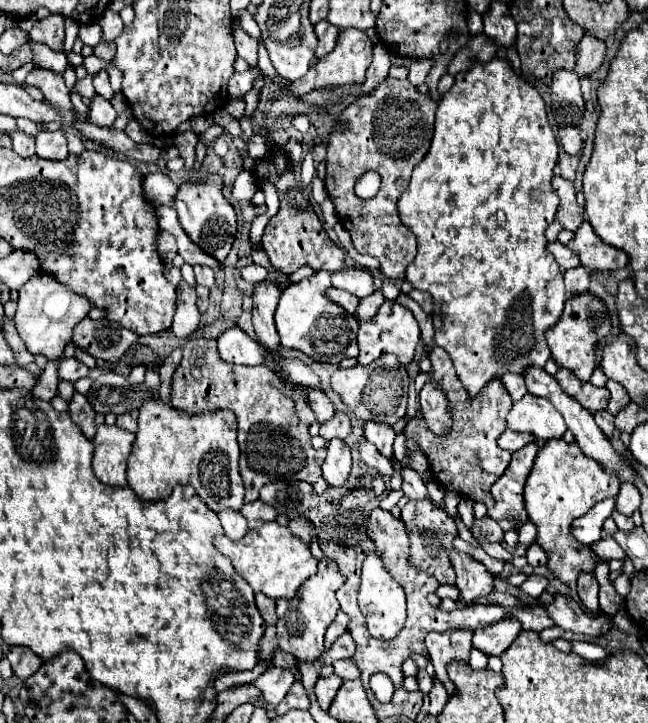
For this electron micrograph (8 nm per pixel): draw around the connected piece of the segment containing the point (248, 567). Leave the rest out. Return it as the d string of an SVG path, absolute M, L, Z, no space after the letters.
M266 522L256 530L248 530L248 534L240 542L232 542L226 536L214 538L214 546L220 554L224 554L234 570L250 584L254 592L260 592L272 600L286 598L292 600L300 588L300 584L316 574L316 558L312 556L308 544L300 542L292 532L276 522Z

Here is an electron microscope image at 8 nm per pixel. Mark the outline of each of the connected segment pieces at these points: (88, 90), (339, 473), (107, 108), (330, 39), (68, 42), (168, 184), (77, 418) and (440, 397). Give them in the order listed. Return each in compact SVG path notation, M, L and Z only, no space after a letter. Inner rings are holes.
M87 74L82 80L78 80L75 85L75 91L83 98L92 98L96 95L95 88L93 86L93 76Z
M330 440L328 456L322 464L322 478L326 480L326 484L332 488L342 486L350 476L350 468L352 468L350 448L342 440Z
M96 96L90 104L90 122L96 126L110 126L116 120L116 110L108 100Z
M322 20L322 22L318 22L318 24L314 26L314 34L316 34L316 38L318 38L316 60L320 60L320 58L324 58L324 54L328 54L328 52L334 48L334 44L336 44L336 40L338 40L338 30L332 28L332 24L328 24L326 20Z
M67 18L66 35L63 46L65 53L68 53L72 50L75 39L78 37L79 27L80 26L78 22L76 22L76 20ZM69 20L71 21L71 23L69 23Z
M152 172L144 178L144 194L176 194L178 186L164 172Z
M74 392L74 398L72 398L70 406L68 406L68 414L70 414L72 422L80 426L80 430L84 432L84 436L92 440L94 432L96 432L96 424L94 424L96 412L92 412L90 402L82 394Z
M428 382L420 392L420 406L424 412L424 418L428 422L428 428L434 434L446 434L450 432L452 418L448 414L448 400L438 388L438 384Z

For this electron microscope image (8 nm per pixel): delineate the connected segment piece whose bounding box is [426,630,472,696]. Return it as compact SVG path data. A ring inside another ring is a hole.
M448 630L448 632L430 632L426 636L428 656L436 670L436 680L440 680L448 696L456 694L454 682L448 678L446 666L452 662L468 664L472 650L472 632L470 630Z

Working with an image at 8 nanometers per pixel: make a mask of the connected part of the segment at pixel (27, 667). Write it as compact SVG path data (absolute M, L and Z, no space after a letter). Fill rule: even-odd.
M12 646L12 648L8 650L6 658L8 658L10 664L12 664L14 676L18 676L20 680L30 678L30 676L42 666L42 660L40 660L36 654L32 654L32 650L28 650L28 648Z

